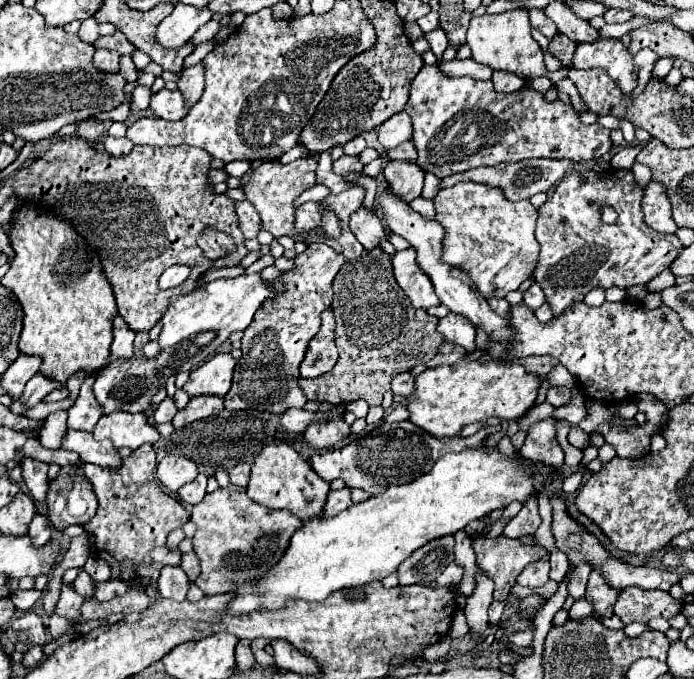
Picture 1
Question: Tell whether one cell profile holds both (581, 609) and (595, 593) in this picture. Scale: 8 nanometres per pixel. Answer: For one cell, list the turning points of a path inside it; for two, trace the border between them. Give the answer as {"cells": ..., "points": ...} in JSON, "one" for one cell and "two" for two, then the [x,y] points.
{"cells":"two","points":[[584,596],[587,599],[587,602],[593,605],[593,616]]}

